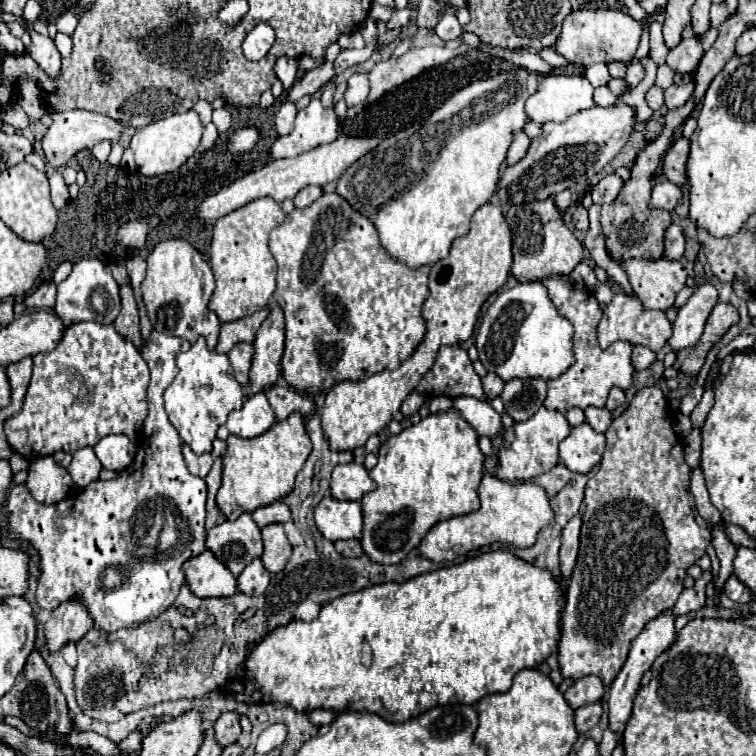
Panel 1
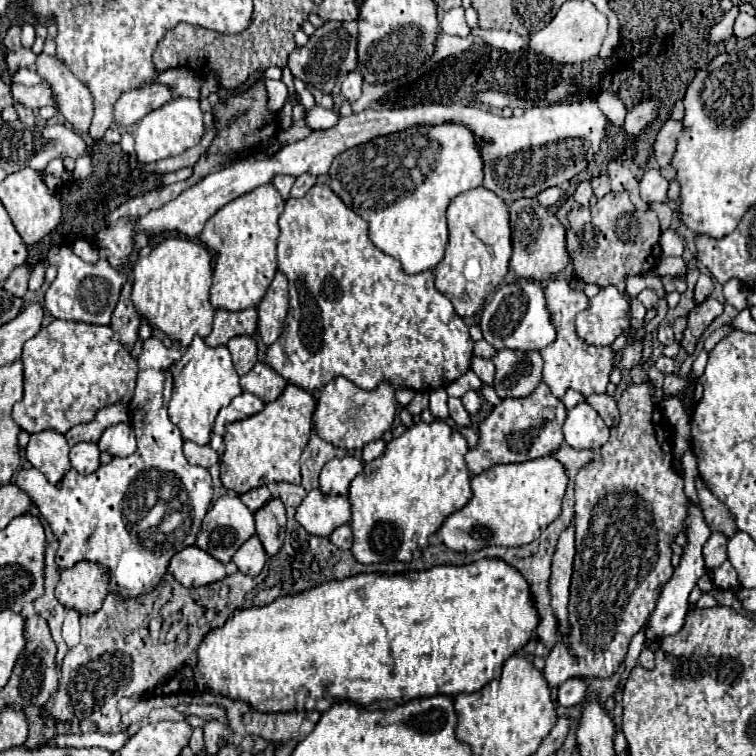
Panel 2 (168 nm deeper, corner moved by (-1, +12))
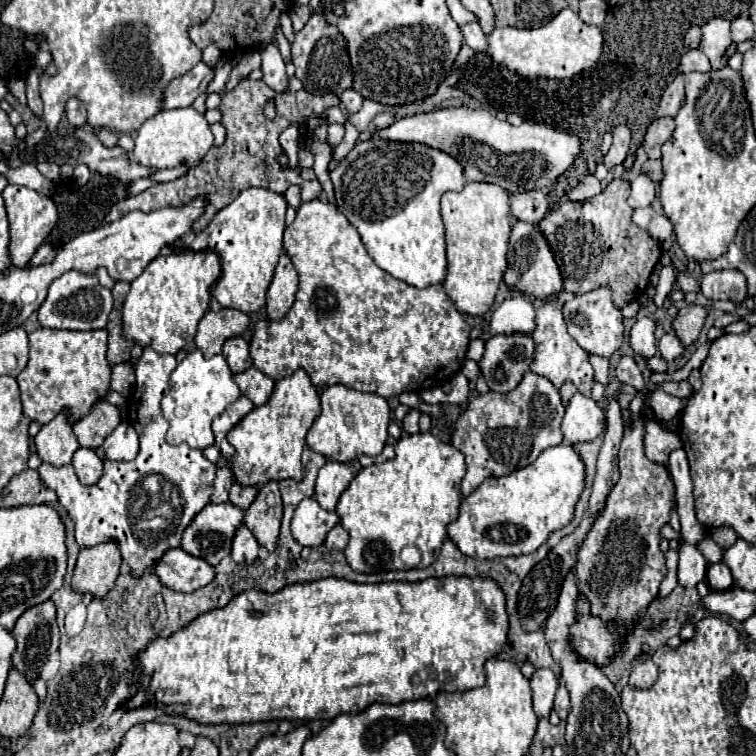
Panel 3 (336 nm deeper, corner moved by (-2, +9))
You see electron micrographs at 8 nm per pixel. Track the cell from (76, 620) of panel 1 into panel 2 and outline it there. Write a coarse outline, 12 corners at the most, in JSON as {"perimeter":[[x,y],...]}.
{"perimeter":[[81,560],[61,572],[57,600],[97,612],[109,592],[107,568]]}

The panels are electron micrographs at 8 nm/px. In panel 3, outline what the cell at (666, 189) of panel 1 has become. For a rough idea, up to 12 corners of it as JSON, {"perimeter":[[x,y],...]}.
{"perimeter":[[646,173],[632,183],[628,205],[648,207],[656,197],[656,185]]}

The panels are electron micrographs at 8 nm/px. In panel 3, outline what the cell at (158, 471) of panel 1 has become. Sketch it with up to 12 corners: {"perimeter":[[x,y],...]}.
{"perimeter":[[144,347],[128,423],[136,459],[90,487],[38,467],[76,543],[114,541],[132,577],[182,545],[216,465],[166,441],[174,355]]}

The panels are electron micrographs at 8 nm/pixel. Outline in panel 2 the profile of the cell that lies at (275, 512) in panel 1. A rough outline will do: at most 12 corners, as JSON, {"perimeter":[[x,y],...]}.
{"perimeter":[[267,486],[241,494],[251,512],[259,510],[273,496]]}

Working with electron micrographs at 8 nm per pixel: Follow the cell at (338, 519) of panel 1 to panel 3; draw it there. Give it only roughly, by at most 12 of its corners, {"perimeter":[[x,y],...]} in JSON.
{"perimeter":[[302,499],[292,517],[300,545],[322,545],[336,511]]}

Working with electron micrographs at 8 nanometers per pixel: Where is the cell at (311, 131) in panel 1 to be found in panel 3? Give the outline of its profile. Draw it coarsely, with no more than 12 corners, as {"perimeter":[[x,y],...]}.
{"perimeter":[[328,123],[330,143],[338,147],[344,137],[344,125]]}

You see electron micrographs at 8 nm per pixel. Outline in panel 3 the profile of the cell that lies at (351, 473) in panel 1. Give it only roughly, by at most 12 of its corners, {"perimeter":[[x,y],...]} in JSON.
{"perimeter":[[326,461],[316,479],[316,501],[334,511],[354,473]]}

